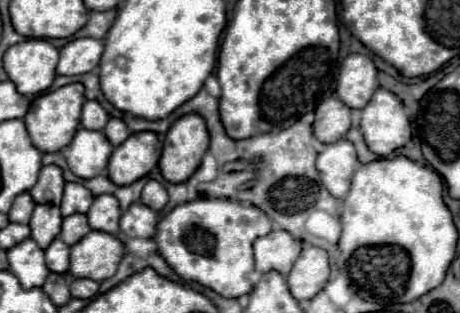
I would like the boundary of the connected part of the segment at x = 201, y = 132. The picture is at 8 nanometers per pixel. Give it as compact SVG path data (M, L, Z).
M195 113L179 117L167 131L163 153L159 159L163 177L171 183L187 181L199 167L207 147L209 133L205 121Z

